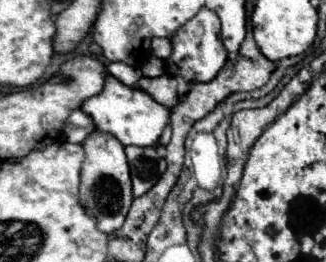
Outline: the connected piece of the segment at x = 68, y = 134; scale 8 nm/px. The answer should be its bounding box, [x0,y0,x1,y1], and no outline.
[63,110,95,142]

